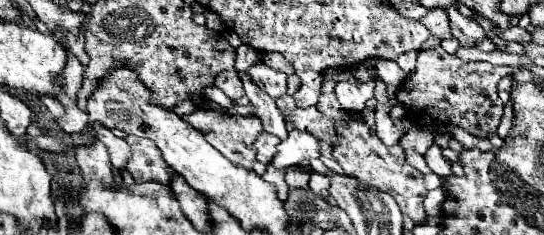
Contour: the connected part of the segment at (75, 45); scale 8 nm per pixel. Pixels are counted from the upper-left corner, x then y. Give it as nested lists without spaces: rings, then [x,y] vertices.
[[[80,29],[80,37],[74,37],[74,35],[70,35],[70,33],[64,33],[66,35],[66,43],[68,43],[68,49],[80,59],[80,63],[86,67],[88,65],[88,55],[86,55],[86,51],[84,51],[84,31]]]

